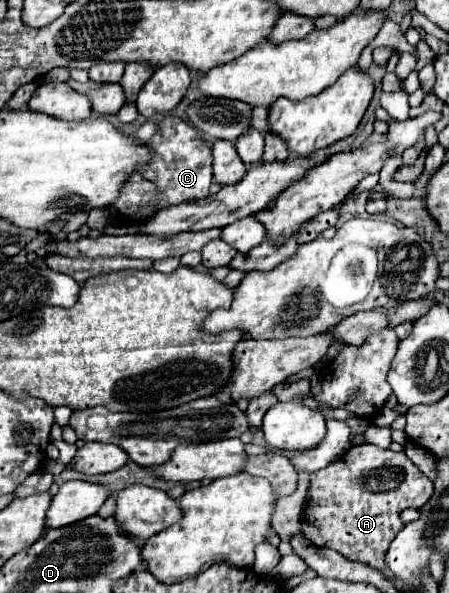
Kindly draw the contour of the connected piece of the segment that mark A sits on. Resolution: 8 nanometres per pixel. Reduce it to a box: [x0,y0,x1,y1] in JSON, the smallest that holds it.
[302,443,432,577]

